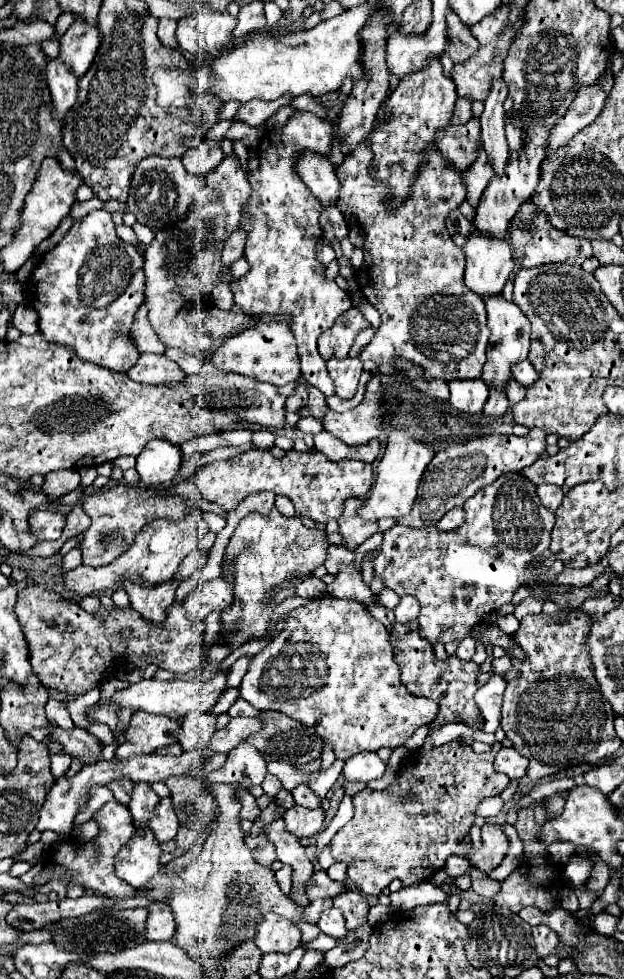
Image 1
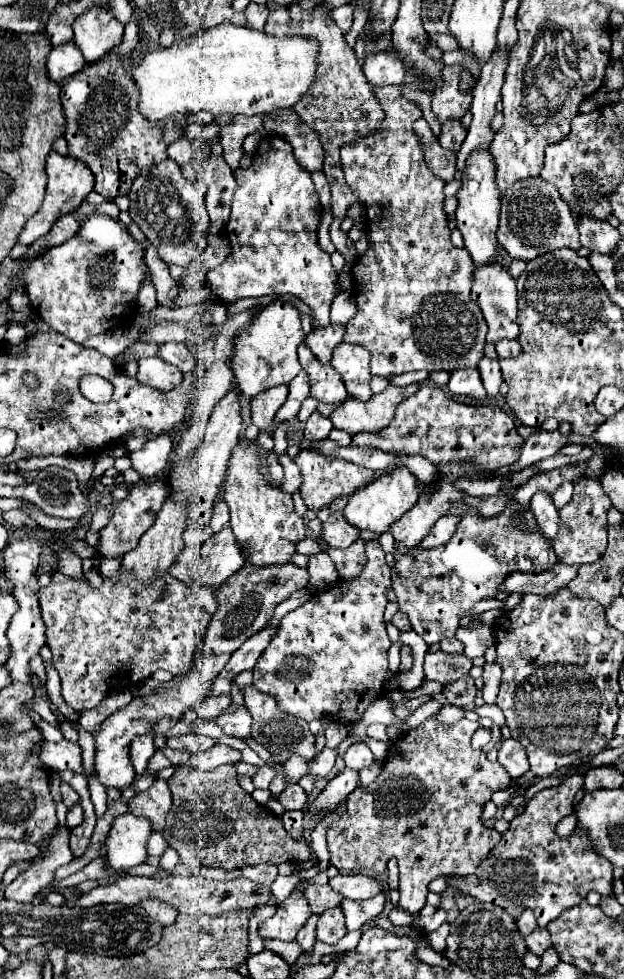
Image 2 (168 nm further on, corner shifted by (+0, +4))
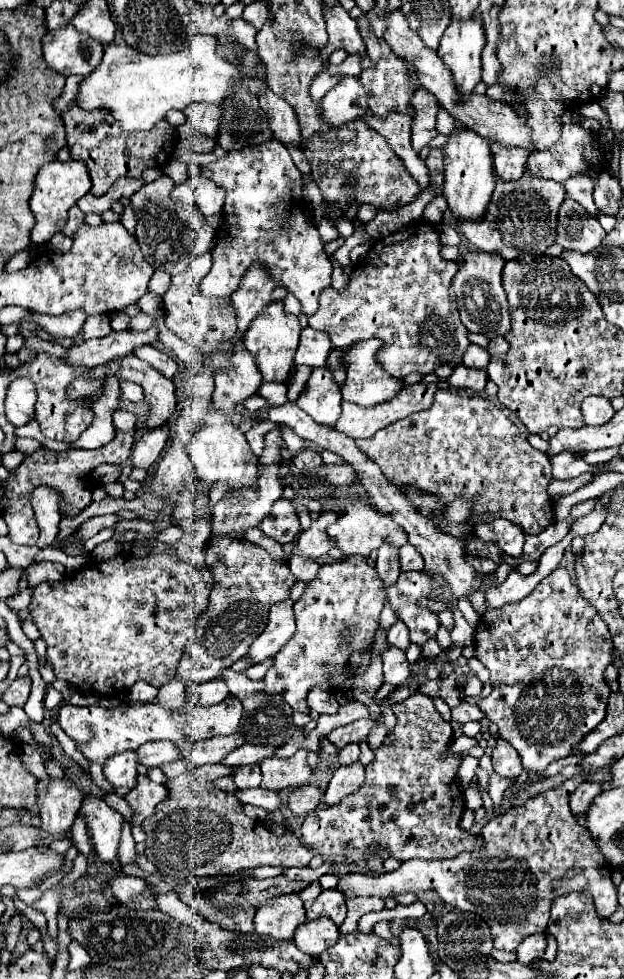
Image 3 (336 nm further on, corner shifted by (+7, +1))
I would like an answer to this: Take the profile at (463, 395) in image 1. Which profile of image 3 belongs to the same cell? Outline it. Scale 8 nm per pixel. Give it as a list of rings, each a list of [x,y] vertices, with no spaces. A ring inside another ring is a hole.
[[[463,365],[455,367],[451,377],[447,379],[449,387],[455,389],[463,389],[469,395],[479,395],[485,389],[485,381],[487,381],[487,373],[485,371],[477,371],[477,369],[467,369]]]

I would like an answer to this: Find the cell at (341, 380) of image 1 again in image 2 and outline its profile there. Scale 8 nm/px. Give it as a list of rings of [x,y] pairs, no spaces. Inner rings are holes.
[[[340,344],[332,356],[332,366],[340,372],[346,390],[352,398],[370,400],[370,372],[368,372],[368,350],[354,344]]]

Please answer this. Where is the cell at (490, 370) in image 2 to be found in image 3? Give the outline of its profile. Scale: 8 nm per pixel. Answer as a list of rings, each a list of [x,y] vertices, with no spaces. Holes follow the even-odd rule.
[[[469,345],[469,349],[463,355],[463,365],[469,369],[485,369],[489,363],[489,353],[477,345]]]

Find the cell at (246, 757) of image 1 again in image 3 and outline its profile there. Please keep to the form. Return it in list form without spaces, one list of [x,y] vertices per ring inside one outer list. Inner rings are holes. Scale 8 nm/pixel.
[[[229,695],[225,701],[213,707],[199,707],[187,703],[183,711],[169,711],[157,701],[153,703],[123,703],[113,709],[103,709],[99,705],[63,705],[59,711],[58,723],[76,741],[77,749],[85,759],[105,765],[105,761],[121,751],[137,749],[143,743],[167,739],[173,743],[185,743],[185,733],[189,741],[201,741],[203,737],[231,735],[239,731],[239,721],[243,715],[241,703]]]

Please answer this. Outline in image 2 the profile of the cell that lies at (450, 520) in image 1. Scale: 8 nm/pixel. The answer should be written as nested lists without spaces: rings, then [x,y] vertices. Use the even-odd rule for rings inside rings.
[[[442,516],[432,528],[430,528],[430,534],[420,542],[420,548],[436,548],[436,546],[442,546],[446,544],[452,534],[456,532],[456,520],[448,520],[448,516]]]

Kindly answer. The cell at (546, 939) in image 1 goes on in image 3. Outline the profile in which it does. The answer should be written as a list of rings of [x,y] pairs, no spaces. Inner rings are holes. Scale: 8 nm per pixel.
[[[545,933],[541,935],[529,935],[529,939],[525,939],[519,947],[517,947],[517,955],[519,955],[519,963],[533,963],[537,959],[543,957],[545,953]]]

